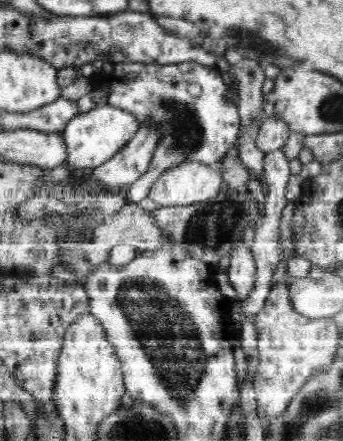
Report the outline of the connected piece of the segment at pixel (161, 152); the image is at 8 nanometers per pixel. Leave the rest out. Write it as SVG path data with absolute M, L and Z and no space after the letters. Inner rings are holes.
M196 59L184 60L176 63L155 64L144 62L120 62L114 65L113 71L103 77L100 68L85 68L80 64L62 64L57 69L57 85L60 90L72 86L85 79L88 80L89 90L101 90L106 92L105 100L108 105L119 107L131 113L138 122L139 127L149 126L155 130L157 140L152 152L148 169L122 192L123 199L130 203L140 203L146 199L155 186L160 175L174 167L183 166L184 163L200 163L214 166L216 161L221 160L227 149L233 144L236 134L241 127L239 112L239 90L236 89L234 77L229 79L222 77L220 69L212 69L212 66L198 62Z

